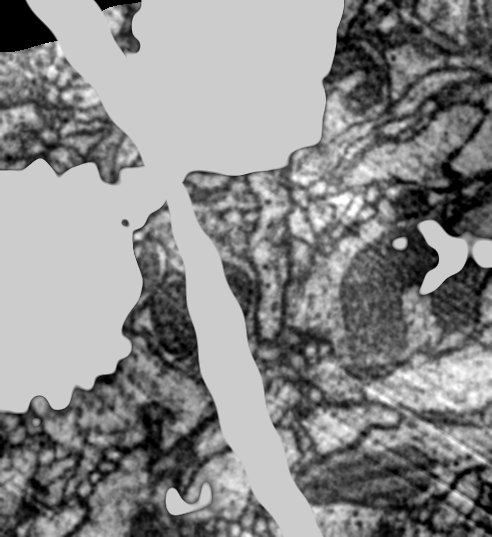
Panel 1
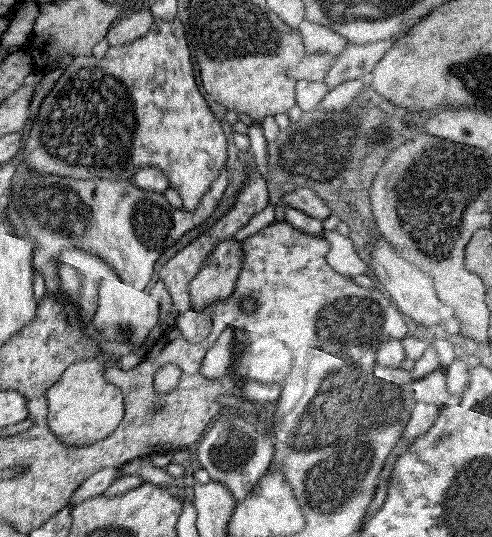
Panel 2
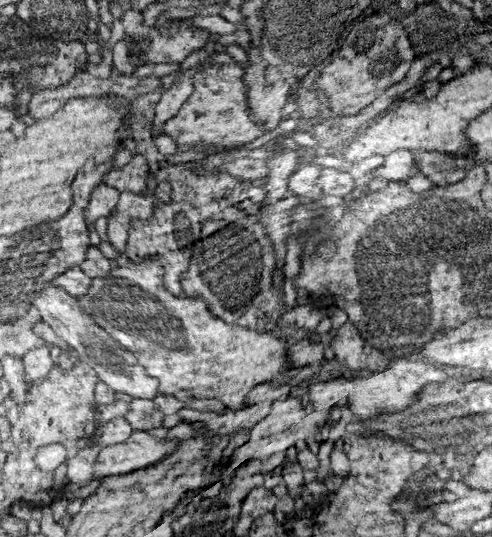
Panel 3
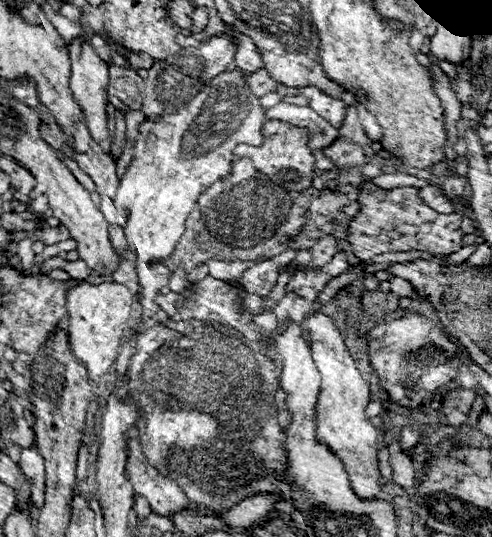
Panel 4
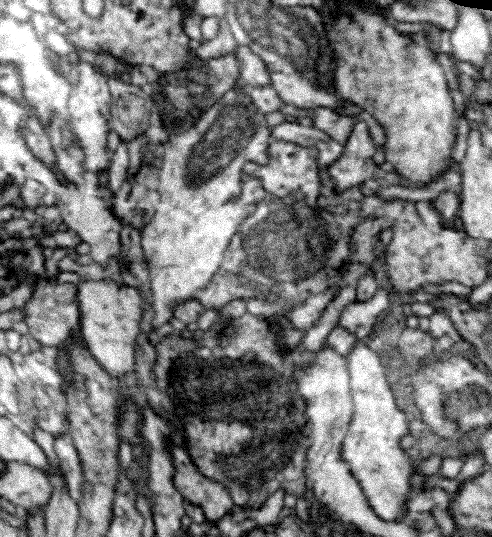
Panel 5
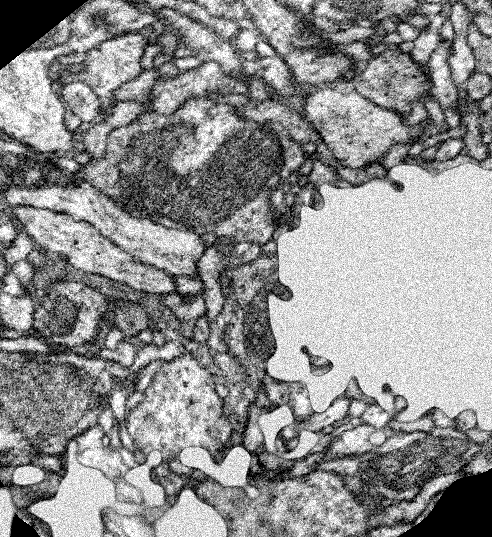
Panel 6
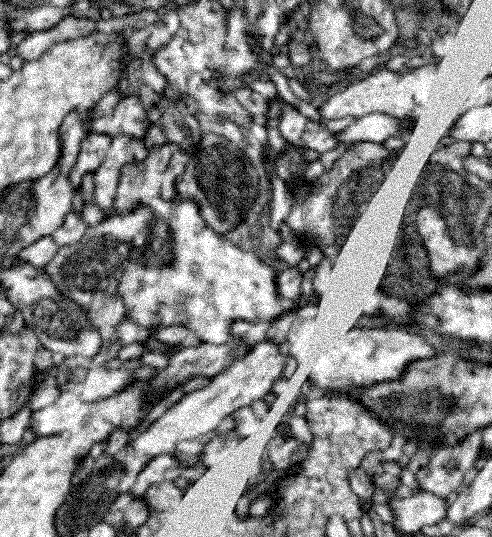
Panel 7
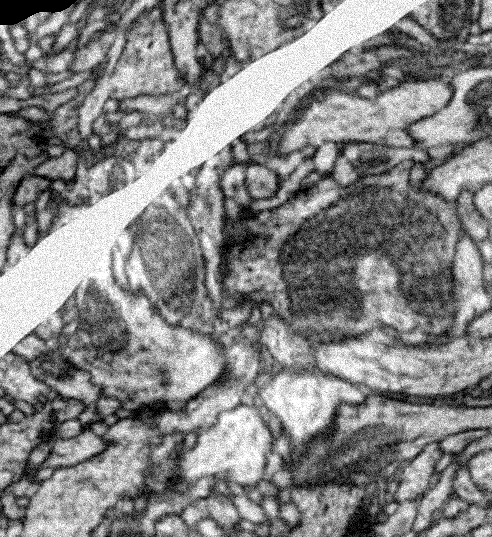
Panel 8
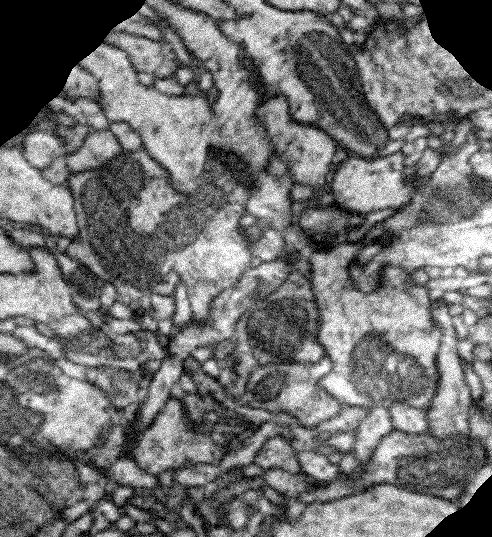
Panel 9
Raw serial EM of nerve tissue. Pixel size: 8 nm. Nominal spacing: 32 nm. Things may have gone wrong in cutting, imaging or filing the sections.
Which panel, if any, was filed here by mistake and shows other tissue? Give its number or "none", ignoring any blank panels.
2

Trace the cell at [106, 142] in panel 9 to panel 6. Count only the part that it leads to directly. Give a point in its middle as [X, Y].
[166, 95]

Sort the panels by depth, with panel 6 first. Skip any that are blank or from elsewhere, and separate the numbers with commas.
6, 5, 4, 7, 3, 8, 1, 9

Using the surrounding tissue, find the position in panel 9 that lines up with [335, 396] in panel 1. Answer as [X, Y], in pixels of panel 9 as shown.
[283, 175]

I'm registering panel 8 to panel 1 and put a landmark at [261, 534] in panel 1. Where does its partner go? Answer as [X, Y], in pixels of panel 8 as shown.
[285, 507]

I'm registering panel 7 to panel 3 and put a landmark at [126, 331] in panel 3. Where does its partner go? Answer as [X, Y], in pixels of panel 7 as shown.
[80, 290]

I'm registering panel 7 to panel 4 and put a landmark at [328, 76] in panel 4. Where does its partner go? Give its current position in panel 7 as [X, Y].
[57, 165]

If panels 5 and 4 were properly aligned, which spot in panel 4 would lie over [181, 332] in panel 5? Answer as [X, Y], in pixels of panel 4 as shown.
[165, 325]

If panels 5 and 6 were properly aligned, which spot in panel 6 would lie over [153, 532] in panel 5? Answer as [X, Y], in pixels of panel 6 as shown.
[194, 17]

